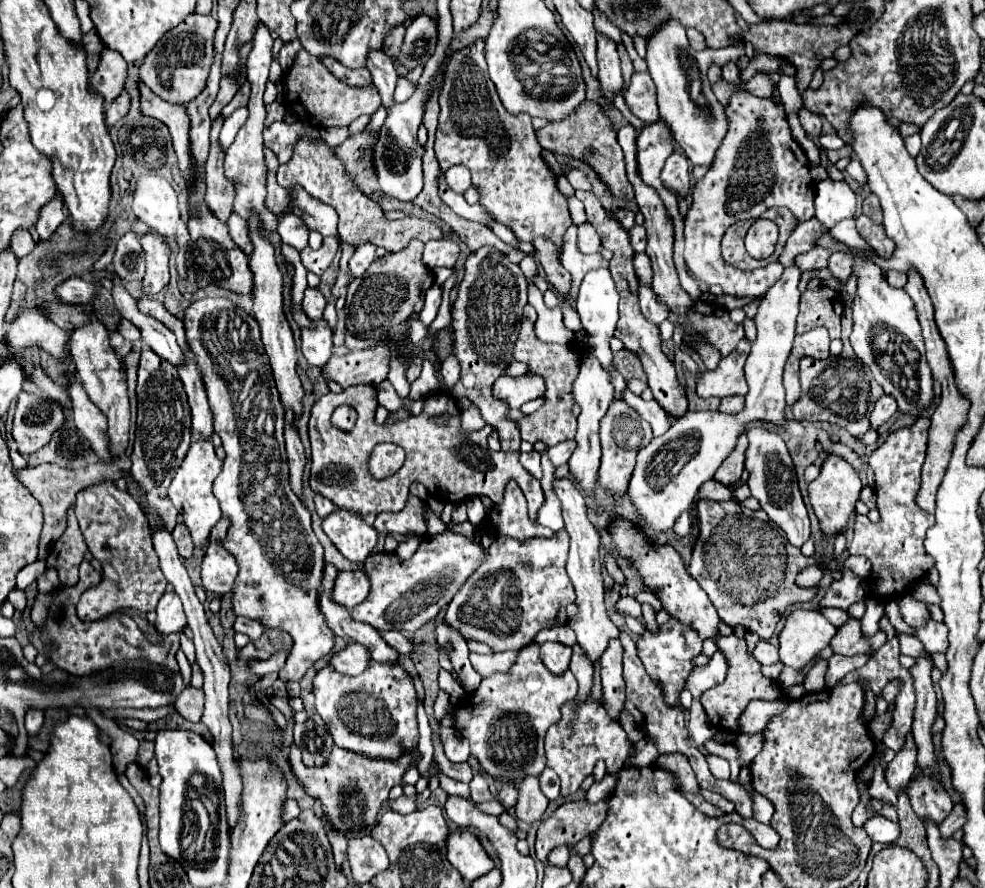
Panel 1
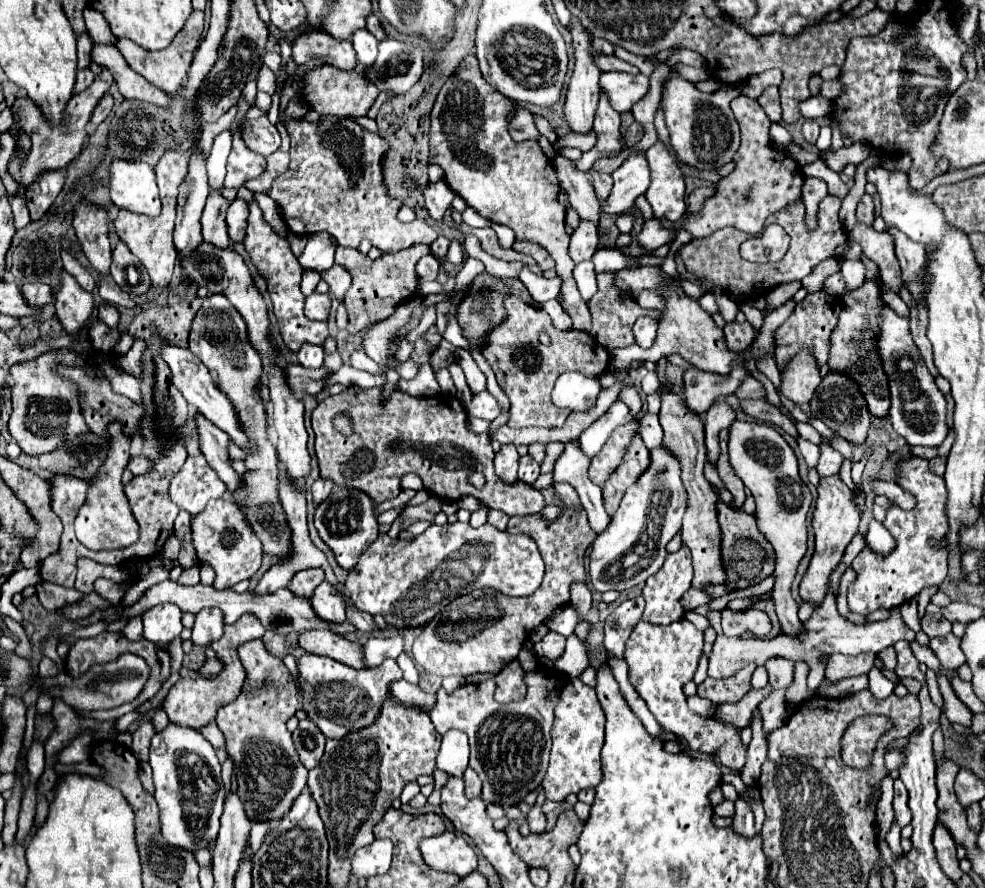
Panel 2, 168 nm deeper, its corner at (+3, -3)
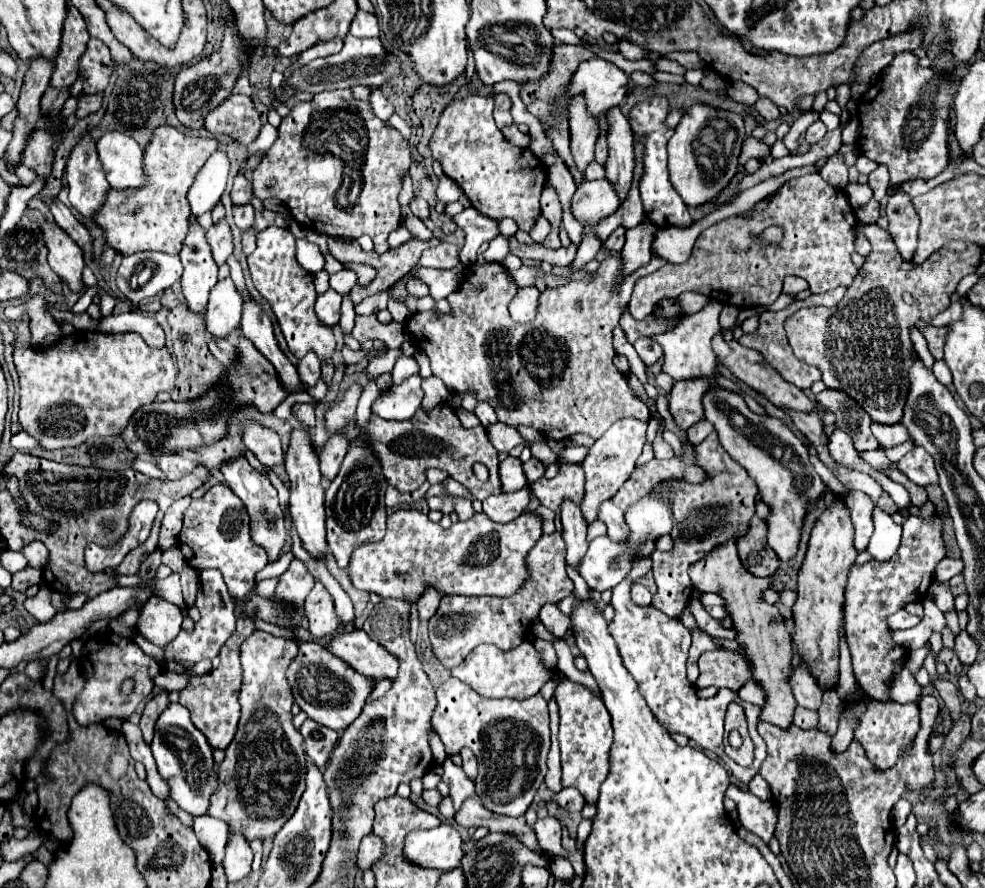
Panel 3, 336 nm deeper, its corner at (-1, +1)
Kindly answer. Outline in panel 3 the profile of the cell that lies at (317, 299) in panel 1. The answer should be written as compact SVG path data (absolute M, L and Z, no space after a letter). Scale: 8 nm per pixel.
M330 288L316 300L316 316L320 318L320 322L336 326L340 320L340 306L342 306L342 296Z

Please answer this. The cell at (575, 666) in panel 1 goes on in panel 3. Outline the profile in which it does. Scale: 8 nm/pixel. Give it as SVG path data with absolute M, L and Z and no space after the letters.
M572 500L562 502L562 512L560 512L560 522L564 526L564 540L566 540L566 562L574 568L578 568L578 562L582 560L584 552L588 550L588 540L586 540L586 524L582 518L580 508Z

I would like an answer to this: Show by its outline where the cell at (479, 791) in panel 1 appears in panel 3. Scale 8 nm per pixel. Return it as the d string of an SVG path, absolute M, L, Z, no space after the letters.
M462 748L460 750L460 756L462 756L462 770L466 772L466 776L470 780L476 778L476 756L472 756L472 750L470 748Z

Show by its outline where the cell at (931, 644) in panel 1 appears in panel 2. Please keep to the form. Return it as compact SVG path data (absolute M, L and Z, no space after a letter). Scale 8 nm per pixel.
M952 632L946 636L934 636L930 638L928 648L934 652L934 656L940 660L940 668L946 670L956 670L960 664L966 662L964 652L960 648L960 638L954 636Z

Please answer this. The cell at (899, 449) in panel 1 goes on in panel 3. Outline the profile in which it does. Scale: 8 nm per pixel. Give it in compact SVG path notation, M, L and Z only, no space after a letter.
M908 516L902 524L902 544L896 554L886 562L868 562L862 566L854 566L846 584L846 642L852 652L854 674L866 694L876 698L878 702L890 702L890 688L896 680L896 662L900 660L900 670L908 660L908 650L896 644L892 638L892 630L886 622L888 616L902 610L908 602L922 602L928 594L928 588L934 578L936 564L946 556L942 528L944 522L940 518L926 522L918 516Z

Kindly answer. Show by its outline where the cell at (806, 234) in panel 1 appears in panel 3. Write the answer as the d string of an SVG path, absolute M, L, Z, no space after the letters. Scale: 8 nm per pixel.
M834 154L830 156L830 160L824 164L824 168L820 170L820 176L824 176L824 180L828 180L828 184L838 186L838 184L846 184L846 176L848 176L848 166L844 162L842 156Z

